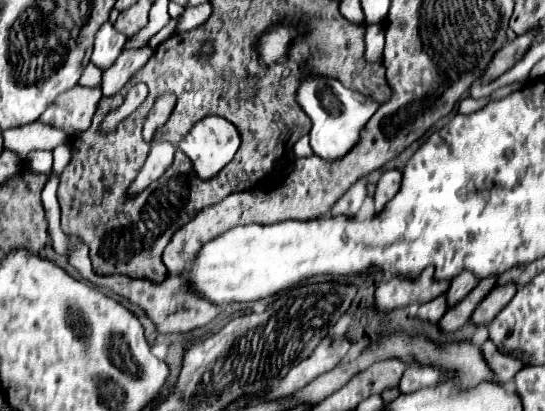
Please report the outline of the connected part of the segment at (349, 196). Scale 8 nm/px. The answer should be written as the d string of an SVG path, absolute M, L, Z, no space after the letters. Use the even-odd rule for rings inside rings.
M363 176L363 178L359 178L357 184L353 184L353 188L349 188L349 190L345 192L345 196L333 206L331 214L337 214L337 212L349 214L349 216L357 214L359 208L361 208L361 204L363 204L363 200L365 200L365 196L367 196L367 178Z

